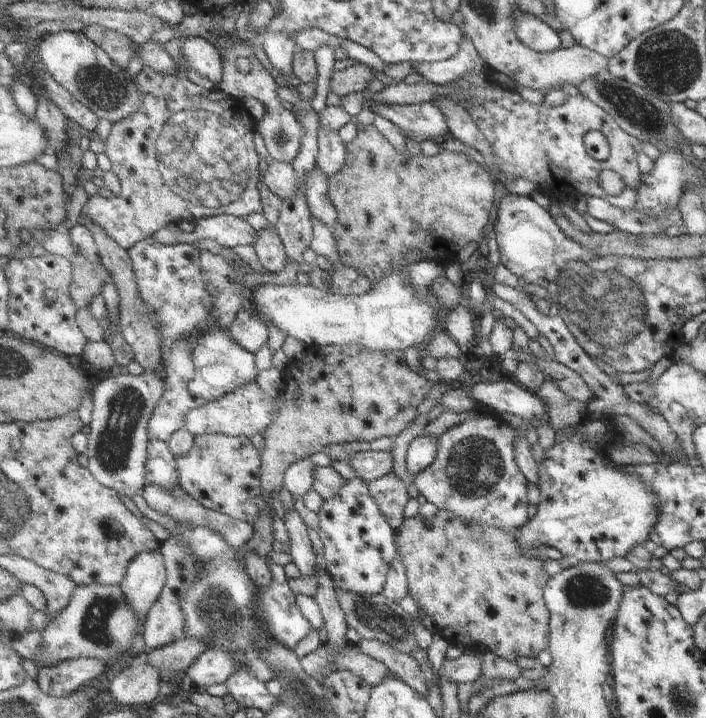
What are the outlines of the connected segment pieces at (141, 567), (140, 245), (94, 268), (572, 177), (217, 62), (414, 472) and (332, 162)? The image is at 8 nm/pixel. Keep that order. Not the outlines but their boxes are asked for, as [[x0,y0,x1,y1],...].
[[122,549,166,620],[129,238,261,442],[70,253,114,310],[445,72,641,210],[182,37,224,86],[406,434,439,478],[316,126,347,178]]

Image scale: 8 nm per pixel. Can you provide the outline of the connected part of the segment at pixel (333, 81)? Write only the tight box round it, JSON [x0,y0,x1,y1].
[329,63,375,96]

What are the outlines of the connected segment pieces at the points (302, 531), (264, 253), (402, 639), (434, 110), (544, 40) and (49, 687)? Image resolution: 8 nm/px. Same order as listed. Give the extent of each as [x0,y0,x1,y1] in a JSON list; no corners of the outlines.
[[284,510,315,578],[254,227,289,272],[335,586,419,653],[372,102,451,140],[513,4,561,54],[37,658,106,698]]

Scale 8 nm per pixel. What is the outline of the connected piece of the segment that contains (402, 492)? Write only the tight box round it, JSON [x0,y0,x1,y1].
[366,472,411,530]

